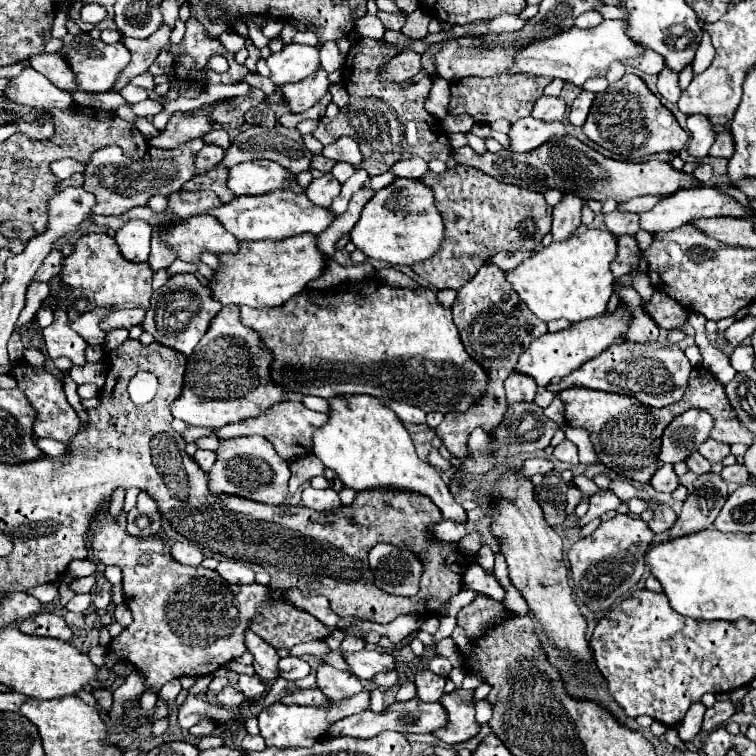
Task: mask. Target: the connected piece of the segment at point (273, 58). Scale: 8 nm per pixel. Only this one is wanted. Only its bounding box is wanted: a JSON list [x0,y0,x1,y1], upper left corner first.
[266,44,320,86]

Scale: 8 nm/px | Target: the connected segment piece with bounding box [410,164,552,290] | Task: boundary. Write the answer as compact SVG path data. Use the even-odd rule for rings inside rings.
M460 164L456 168L448 168L444 174L426 172L420 182L430 186L434 192L434 204L442 216L446 236L432 258L412 264L410 268L436 290L462 288L470 278L474 278L476 270L482 268L486 256L500 250L532 252L550 232L552 206L540 192L498 182L476 168Z

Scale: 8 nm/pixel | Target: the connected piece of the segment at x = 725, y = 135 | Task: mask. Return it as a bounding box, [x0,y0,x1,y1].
[708,132,734,160]

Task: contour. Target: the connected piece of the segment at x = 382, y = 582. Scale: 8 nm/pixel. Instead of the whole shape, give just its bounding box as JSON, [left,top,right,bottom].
[368,542,422,596]

